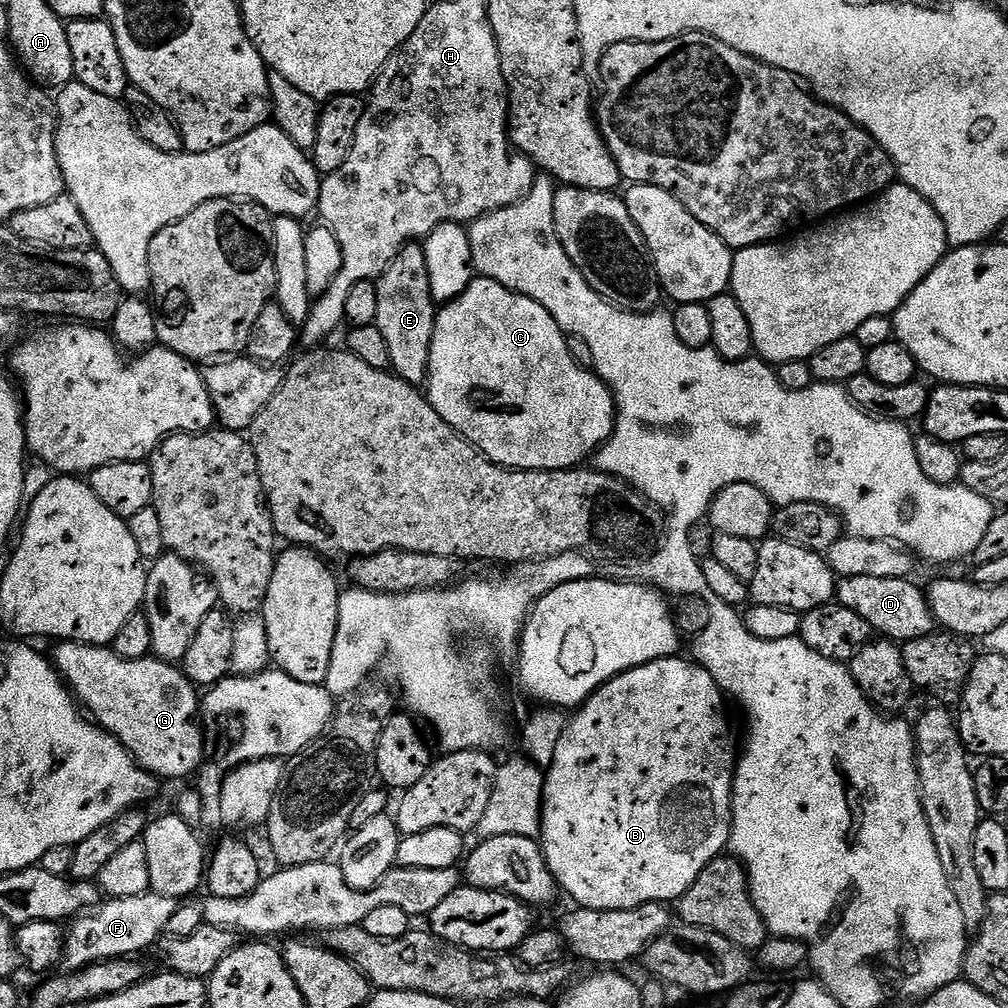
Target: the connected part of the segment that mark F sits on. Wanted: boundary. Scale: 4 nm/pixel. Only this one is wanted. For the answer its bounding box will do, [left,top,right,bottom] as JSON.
[64,890,178,972]

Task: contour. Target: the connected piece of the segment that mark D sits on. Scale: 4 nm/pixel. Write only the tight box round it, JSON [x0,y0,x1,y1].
[835,576,938,642]

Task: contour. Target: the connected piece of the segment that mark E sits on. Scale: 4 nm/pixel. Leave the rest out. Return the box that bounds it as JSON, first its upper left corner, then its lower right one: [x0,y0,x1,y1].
[375,242,438,385]

